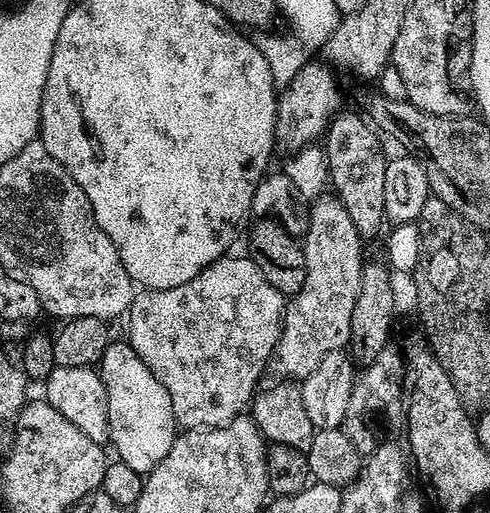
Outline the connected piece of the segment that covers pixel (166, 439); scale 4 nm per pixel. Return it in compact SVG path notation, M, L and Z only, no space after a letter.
M114 340L107 345L102 353L100 373L108 396L109 445L114 445L117 461L145 476L168 456L168 448L174 443L176 423L172 400L162 381L140 360L129 341Z

